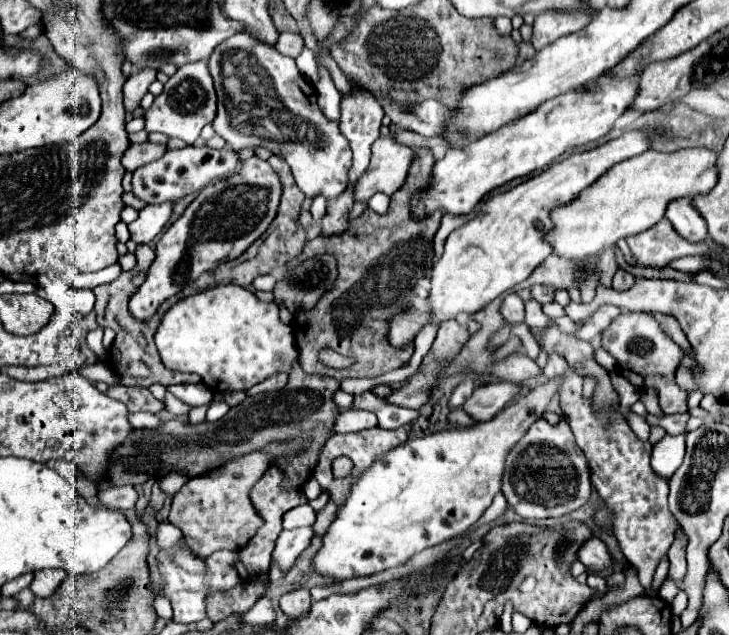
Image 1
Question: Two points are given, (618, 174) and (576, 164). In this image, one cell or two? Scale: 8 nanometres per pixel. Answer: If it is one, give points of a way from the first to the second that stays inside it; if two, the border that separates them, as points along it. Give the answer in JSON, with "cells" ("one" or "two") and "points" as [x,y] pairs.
{"cells":"two","points":[[543,237],[552,227],[549,215],[553,207],[572,201],[583,189],[594,184],[613,165],[650,150]]}

